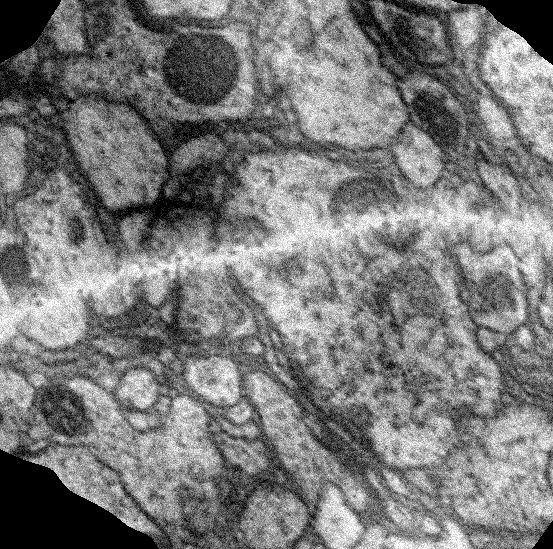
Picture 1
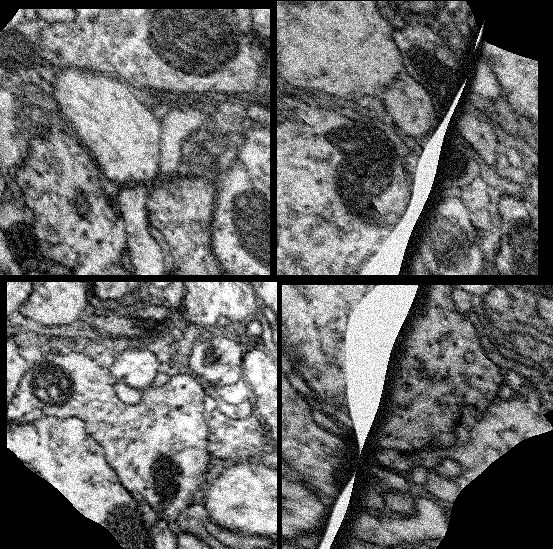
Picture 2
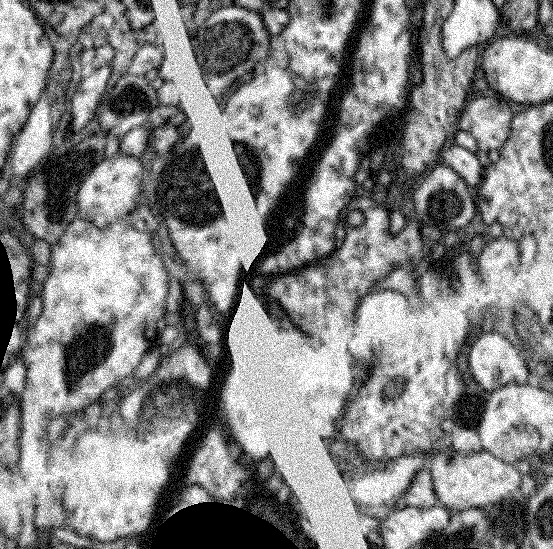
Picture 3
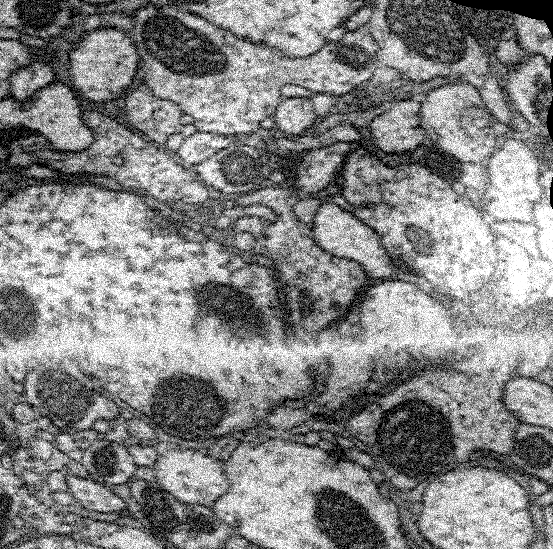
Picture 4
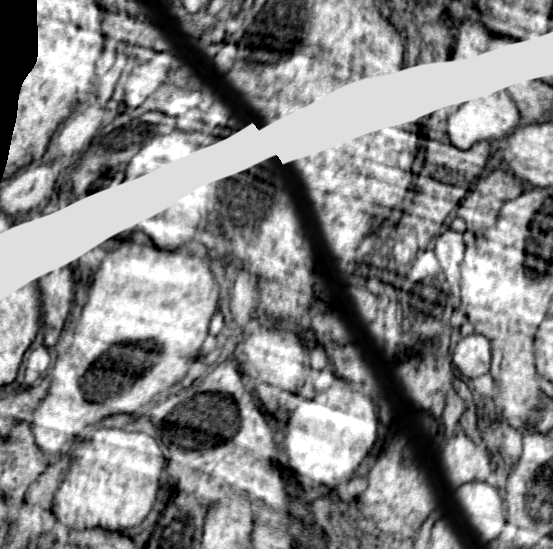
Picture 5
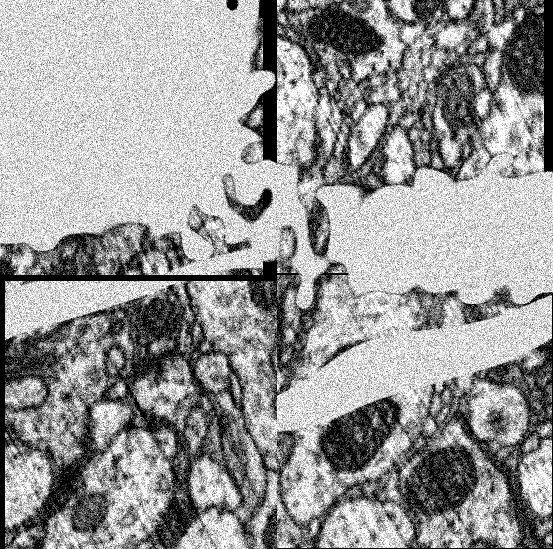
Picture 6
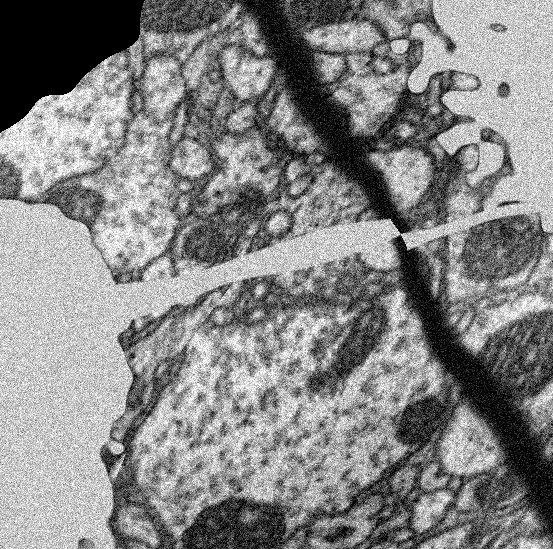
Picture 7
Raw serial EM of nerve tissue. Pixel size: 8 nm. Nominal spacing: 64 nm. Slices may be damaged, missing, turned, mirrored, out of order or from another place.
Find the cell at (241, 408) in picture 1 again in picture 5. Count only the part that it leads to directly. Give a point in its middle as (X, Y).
(449, 249)

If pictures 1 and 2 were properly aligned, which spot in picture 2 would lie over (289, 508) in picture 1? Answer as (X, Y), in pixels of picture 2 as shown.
(290, 492)

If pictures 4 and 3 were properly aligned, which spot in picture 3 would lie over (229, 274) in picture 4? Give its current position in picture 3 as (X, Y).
(316, 205)

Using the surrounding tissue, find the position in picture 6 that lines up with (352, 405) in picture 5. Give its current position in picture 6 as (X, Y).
(29, 462)

